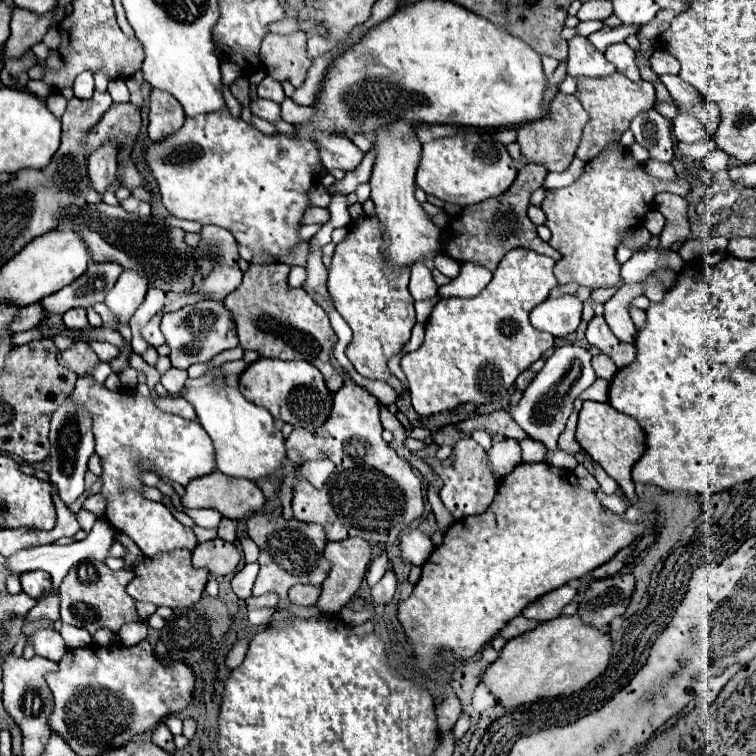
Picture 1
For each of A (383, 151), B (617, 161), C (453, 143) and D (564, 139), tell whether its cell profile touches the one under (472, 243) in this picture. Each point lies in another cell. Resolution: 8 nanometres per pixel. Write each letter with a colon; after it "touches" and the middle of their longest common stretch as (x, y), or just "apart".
A: touches (441, 240)
B: touches (556, 249)
C: touches (495, 196)
D: touches (540, 165)

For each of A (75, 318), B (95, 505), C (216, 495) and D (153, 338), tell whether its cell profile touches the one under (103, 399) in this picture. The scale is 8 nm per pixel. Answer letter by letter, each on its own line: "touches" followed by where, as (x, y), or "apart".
A: apart
B: touches (106, 503)
C: touches (199, 476)
D: apart

